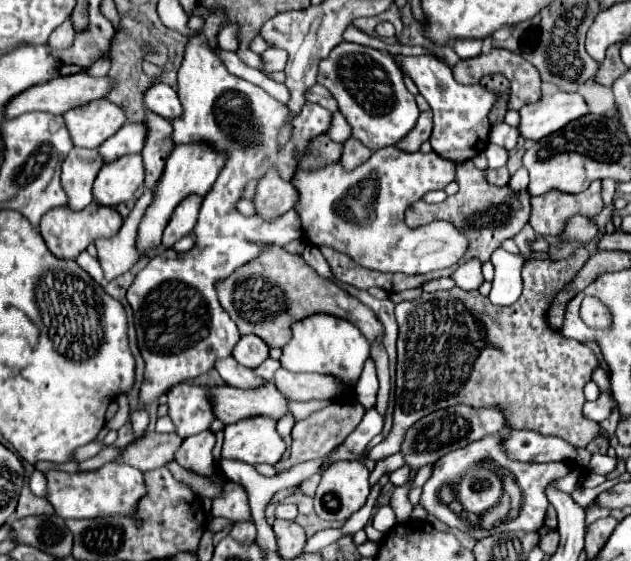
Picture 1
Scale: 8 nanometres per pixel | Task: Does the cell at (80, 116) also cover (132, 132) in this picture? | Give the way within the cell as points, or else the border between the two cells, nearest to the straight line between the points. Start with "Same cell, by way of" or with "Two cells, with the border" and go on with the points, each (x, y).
Two cells, with the border (98, 148), (107, 139), (110, 139), (112, 136), (115, 136), (115, 133), (118, 133), (119, 129), (122, 129), (122, 126), (127, 122)

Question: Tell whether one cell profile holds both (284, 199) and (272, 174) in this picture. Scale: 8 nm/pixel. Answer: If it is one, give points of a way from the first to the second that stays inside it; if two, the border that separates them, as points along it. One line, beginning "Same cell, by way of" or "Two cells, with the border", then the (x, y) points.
Same cell, by way of (281, 187)

